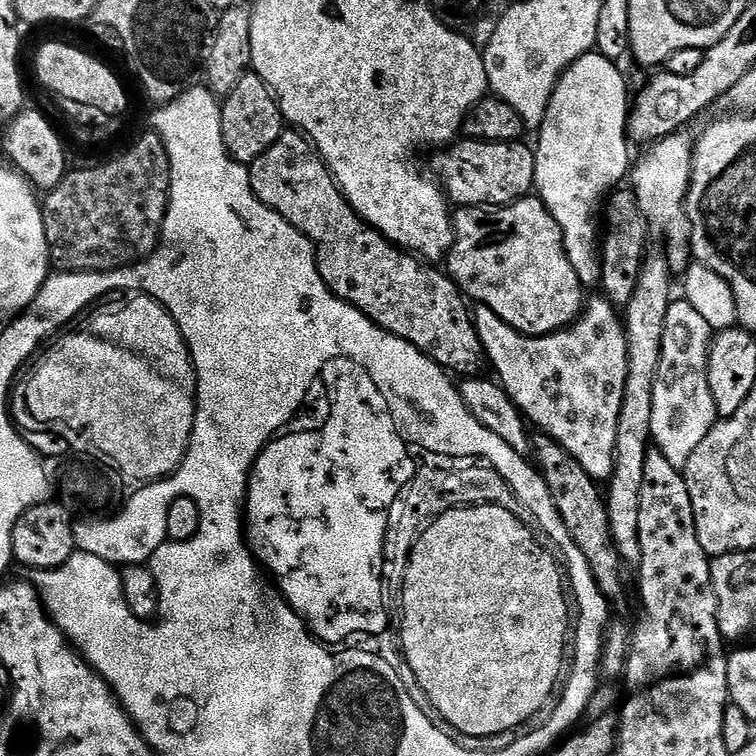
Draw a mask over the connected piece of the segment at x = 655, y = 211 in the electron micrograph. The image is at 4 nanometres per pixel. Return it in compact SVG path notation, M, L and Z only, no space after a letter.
M677 134L664 140L655 141L640 161L635 161L630 172L630 188L636 193L641 204L642 214L648 220L649 229L664 239L668 264L673 273L683 274L688 271L692 255L692 227L688 221L686 201L688 188L692 185L693 137Z

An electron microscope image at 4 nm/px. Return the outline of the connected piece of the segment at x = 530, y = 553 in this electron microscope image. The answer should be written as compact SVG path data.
M503 503L470 504L459 508L449 508L447 512L437 516L417 535L408 552L408 567L404 569L404 587L400 589L398 605L398 647L404 653L407 671L412 671L418 687L424 691L426 699L432 703L431 711L435 713L453 733L464 736L500 736L503 732L515 733L531 716L536 716L544 708L548 699L553 699L552 691L562 680L566 668L566 652L564 647L570 644L570 600L566 595L566 576L558 563L557 557L547 552L536 541L537 533L527 528L511 507Z

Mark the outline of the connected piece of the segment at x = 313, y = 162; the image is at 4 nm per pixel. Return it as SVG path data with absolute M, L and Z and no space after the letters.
M299 130L281 132L278 142L266 150L248 168L250 186L254 194L270 210L277 212L286 222L295 226L301 234L316 247L316 265L326 286L339 300L354 305L361 314L373 320L379 328L410 342L417 350L424 352L435 364L464 378L477 375L484 347L476 333L473 313L468 312L466 297L456 286L451 276L440 272L439 267L425 262L411 252L390 243L378 230L374 230L350 206L336 179L332 177L323 158L316 151L311 140Z

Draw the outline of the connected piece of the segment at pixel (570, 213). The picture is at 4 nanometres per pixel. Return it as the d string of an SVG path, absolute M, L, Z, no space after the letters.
M593 50L584 56L579 56L570 67L560 76L560 81L556 83L554 94L550 98L550 106L546 110L546 118L542 122L542 126L538 130L540 141L534 144L536 153L536 183L535 191L538 193L538 199L550 210L550 214L554 218L554 222L558 222L558 226L564 235L564 249L570 258L570 266L574 266L574 274L578 274L581 285L593 286L599 285L600 282L600 265L601 265L601 241L596 238L596 211L601 211L602 205L605 203L606 197L619 185L620 179L627 177L630 172L630 160L628 164L628 148L630 149L630 141L628 139L628 114L630 111L630 92L628 96L628 84L624 81L624 76L619 72L617 65L613 61L607 60L605 56L601 56L599 52Z

